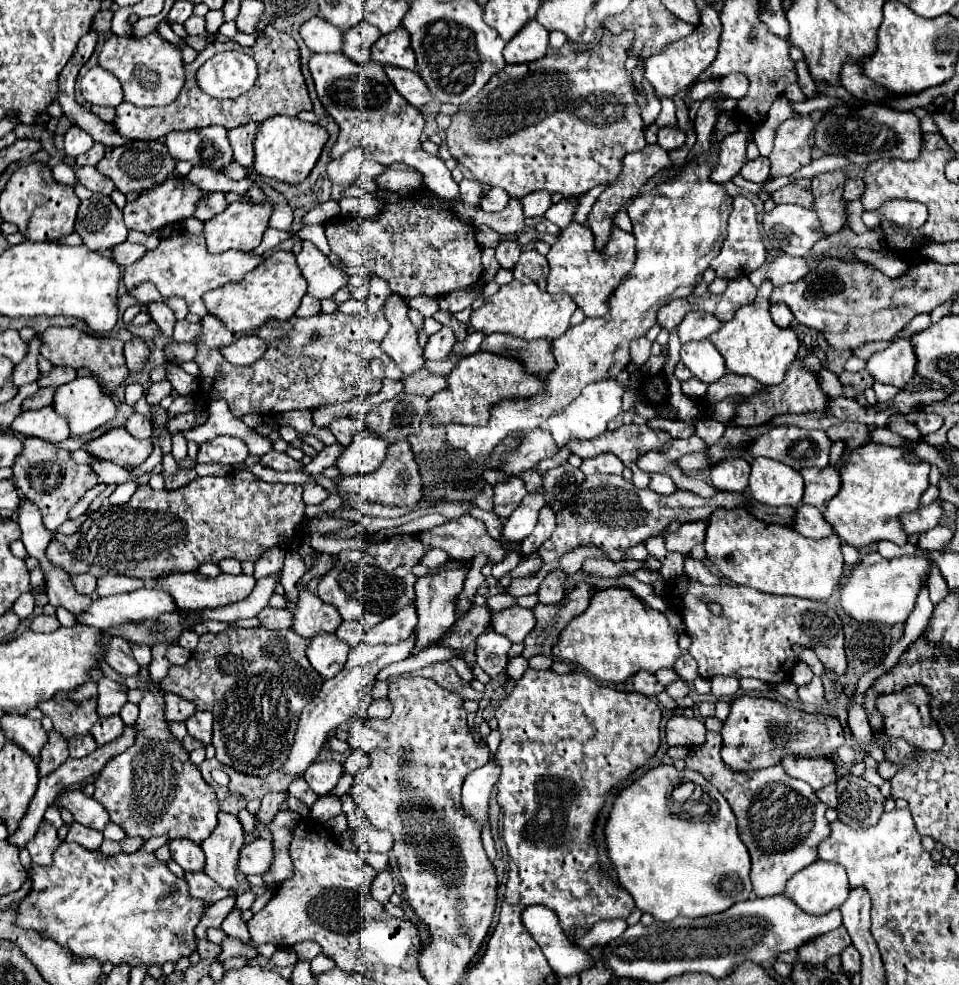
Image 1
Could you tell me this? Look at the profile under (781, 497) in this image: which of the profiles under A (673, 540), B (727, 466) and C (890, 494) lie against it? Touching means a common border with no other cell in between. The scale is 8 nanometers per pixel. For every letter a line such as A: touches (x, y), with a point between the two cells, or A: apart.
A: apart
B: touches (748, 478)
C: apart

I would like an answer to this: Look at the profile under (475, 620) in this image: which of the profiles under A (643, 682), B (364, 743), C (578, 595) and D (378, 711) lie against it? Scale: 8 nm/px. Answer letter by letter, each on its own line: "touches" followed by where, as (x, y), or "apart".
A: apart
B: apart
C: apart
D: apart

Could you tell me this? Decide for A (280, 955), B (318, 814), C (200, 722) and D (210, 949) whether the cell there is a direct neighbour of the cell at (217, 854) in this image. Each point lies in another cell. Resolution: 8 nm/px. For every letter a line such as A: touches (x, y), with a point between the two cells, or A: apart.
A: apart
B: apart
C: apart
D: apart

